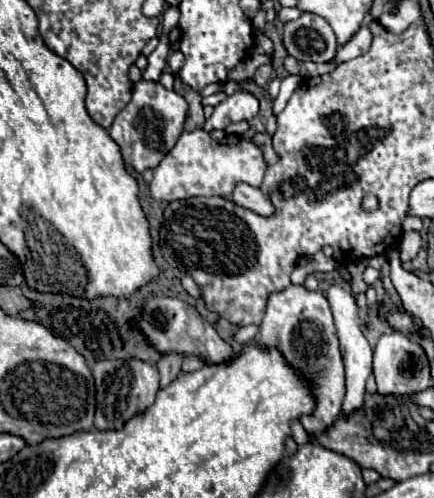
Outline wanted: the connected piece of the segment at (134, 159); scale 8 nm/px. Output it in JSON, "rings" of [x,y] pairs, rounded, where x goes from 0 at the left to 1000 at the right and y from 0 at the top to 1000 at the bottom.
{"rings":[[[320,163],[306,171],[306,199],[288,211],[288,219],[265,235],[251,271],[274,291],[279,315],[288,323],[293,343],[329,347],[339,339],[357,339],[366,323],[399,299],[403,283],[422,267],[426,235],[431,235],[431,203],[403,183],[380,179],[357,163]]]}

